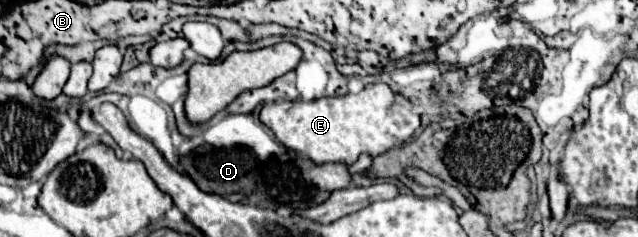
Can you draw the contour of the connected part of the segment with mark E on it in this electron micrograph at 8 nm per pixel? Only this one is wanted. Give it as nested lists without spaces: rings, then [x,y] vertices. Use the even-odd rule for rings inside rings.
[[[374,83],[362,89],[360,93],[348,93],[340,97],[322,97],[314,101],[276,101],[276,103],[266,103],[260,111],[260,121],[272,129],[276,139],[292,149],[298,151],[306,157],[310,157],[314,163],[346,163],[352,165],[362,153],[370,155],[380,155],[392,147],[402,145],[412,133],[420,127],[420,115],[412,111],[410,99],[402,97],[400,93],[394,93],[386,83]]]

